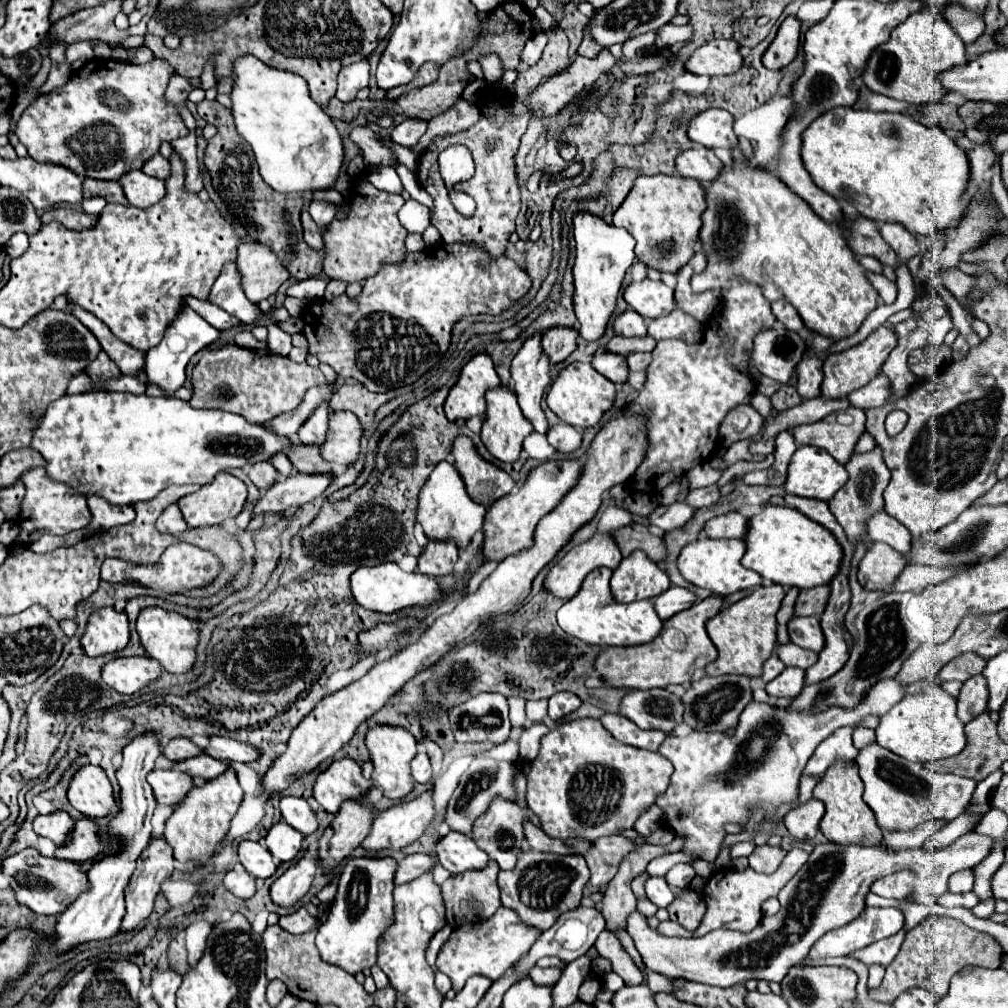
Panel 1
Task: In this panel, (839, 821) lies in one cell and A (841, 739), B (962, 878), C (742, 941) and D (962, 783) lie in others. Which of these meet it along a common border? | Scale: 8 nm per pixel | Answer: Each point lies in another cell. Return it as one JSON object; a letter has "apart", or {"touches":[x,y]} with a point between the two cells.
{"A":{"touches":[837,761]},"B":"apart","C":{"touches":[854,842]},"D":{"touches":[864,799]}}

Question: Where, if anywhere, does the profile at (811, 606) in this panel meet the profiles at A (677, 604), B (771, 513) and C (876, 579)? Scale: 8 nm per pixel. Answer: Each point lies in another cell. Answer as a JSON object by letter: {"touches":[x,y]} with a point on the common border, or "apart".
{"A":"apart","B":{"touches":[815,586]},"C":"apart"}

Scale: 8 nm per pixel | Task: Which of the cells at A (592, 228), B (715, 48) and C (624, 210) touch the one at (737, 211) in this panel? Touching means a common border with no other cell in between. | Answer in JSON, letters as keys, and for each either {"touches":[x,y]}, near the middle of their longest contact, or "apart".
{"A":"apart","B":"apart","C":{"touches":[702,213]}}

